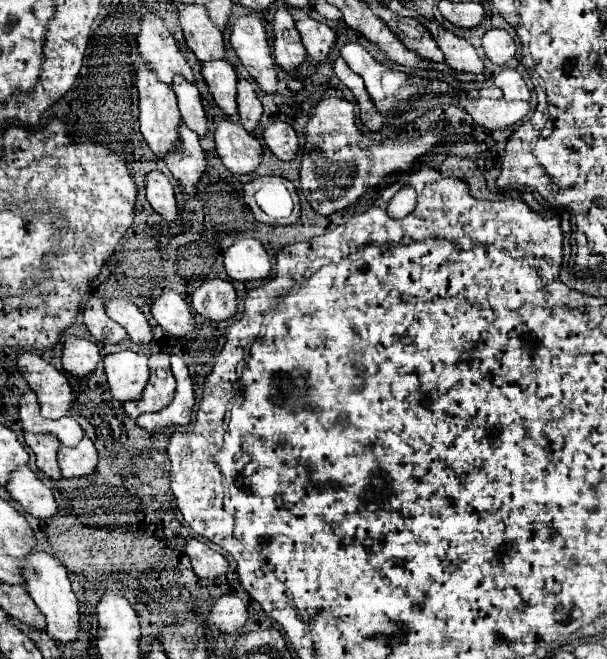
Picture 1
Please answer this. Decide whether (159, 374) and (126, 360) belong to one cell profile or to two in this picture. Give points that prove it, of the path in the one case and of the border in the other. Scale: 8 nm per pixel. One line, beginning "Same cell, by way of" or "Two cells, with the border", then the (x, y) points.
Two cells, with the border (123, 403), (141, 400), (144, 388), (146, 387), (146, 384), (148, 384), (149, 380), (150, 357)

